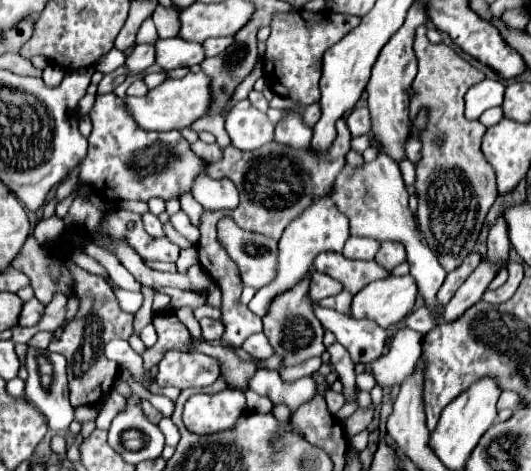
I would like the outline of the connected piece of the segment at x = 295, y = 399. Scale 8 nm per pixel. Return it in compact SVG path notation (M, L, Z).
M256 371L256 375L250 381L250 389L258 395L266 395L274 405L284 403L288 409L296 409L296 405L308 401L308 397L314 397L316 385L312 377L302 377L298 381L286 383L278 375L278 371Z

